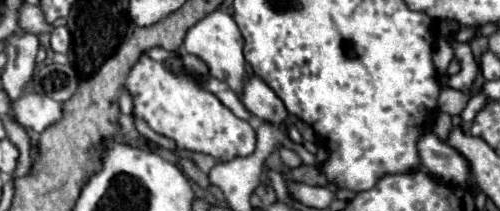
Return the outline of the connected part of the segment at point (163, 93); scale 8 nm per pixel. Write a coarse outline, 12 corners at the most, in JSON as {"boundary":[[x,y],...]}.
{"boundary":[[145,54],[135,116],[181,150],[249,156],[255,132],[195,76]]}

